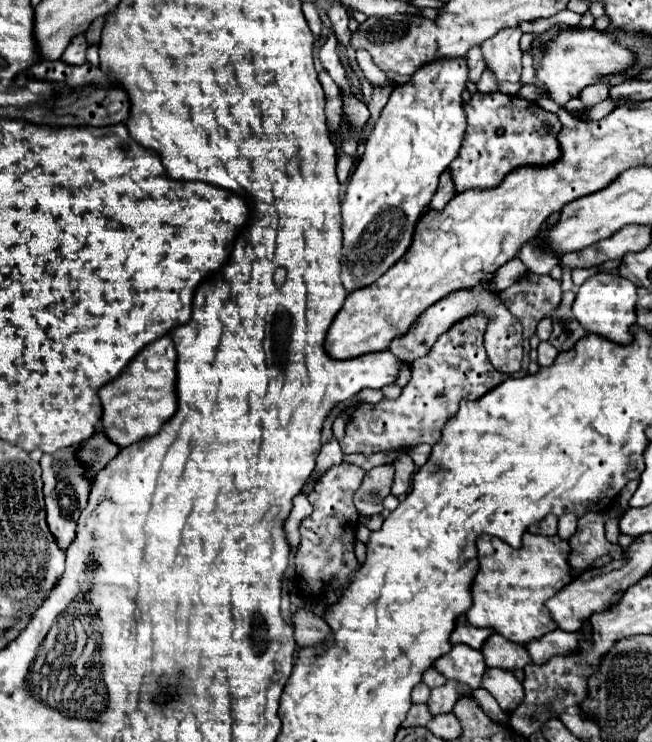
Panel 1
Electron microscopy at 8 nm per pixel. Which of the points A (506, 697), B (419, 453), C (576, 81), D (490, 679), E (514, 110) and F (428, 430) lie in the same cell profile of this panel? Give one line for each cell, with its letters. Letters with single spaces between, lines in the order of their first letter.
A D
B
C
E
F

